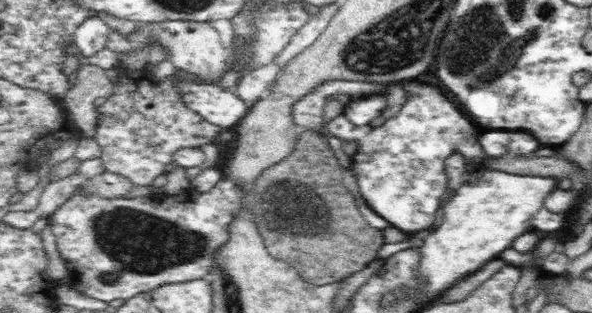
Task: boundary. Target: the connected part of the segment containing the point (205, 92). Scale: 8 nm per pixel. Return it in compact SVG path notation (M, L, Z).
M184 81L182 92L183 100L187 102L189 109L196 110L196 113L199 113L204 120L224 129L234 130L240 121L248 115L252 106L238 98L235 92L218 87L215 84L186 83Z

